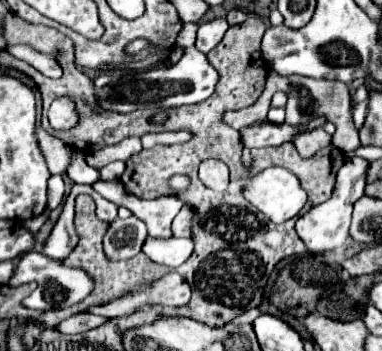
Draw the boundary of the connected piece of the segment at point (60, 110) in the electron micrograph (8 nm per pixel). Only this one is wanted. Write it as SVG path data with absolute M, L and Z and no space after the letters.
M58 98L52 102L50 106L50 126L54 130L68 130L70 126L74 126L74 122L78 122L78 116L76 116L76 108L72 104L70 98Z

